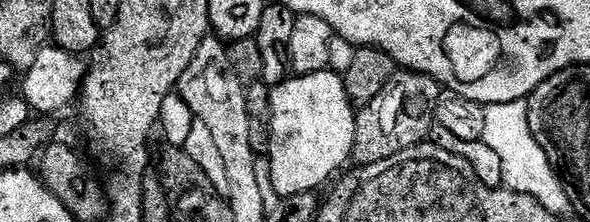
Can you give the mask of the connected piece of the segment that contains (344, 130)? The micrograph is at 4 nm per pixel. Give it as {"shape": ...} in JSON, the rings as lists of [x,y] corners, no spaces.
{"shape":[[[332,70],[317,72],[314,76],[293,76],[270,91],[269,101],[273,117],[269,127],[267,159],[271,166],[271,182],[278,197],[317,192],[320,184],[327,183],[329,179],[332,181],[346,167],[344,164],[350,163],[353,154],[357,112],[349,102],[344,79]]]}

